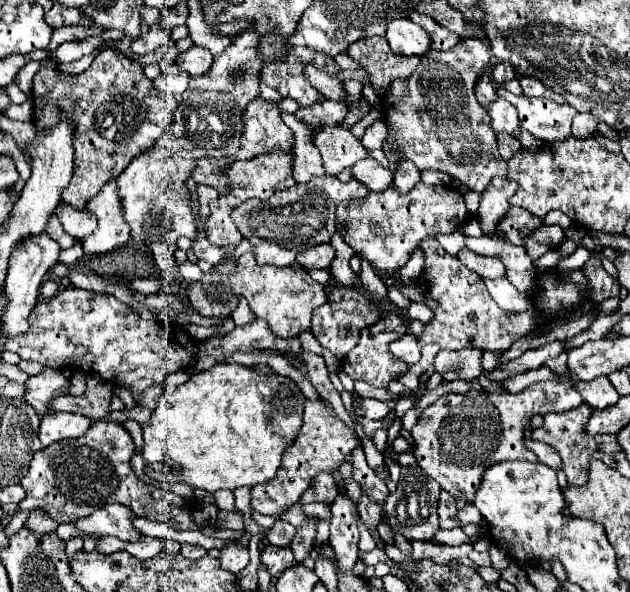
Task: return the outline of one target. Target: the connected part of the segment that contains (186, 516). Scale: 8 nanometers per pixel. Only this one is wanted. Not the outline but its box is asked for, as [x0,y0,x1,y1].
[20,421,202,531]

